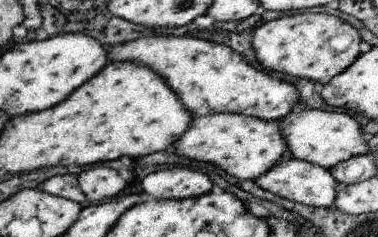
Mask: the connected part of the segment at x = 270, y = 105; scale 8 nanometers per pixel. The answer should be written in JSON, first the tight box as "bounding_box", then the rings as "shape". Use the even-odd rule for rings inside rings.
{"bounding_box":[104,35,298,122],"shape":[[[153,35],[104,49],[114,61],[136,61],[138,65],[152,65],[156,73],[164,73],[172,89],[184,97],[182,103],[192,115],[230,112],[278,122],[291,112],[292,105],[298,101],[298,90],[292,81],[288,83],[268,73],[264,75],[264,71],[258,71],[244,61],[231,46],[196,35]]]}

